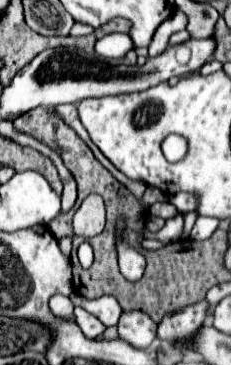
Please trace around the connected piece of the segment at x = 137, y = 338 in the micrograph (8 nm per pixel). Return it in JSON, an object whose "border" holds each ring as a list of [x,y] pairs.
{"border":[[[123,312],[117,324],[119,338],[135,348],[149,348],[155,340],[155,322],[141,312]]]}

